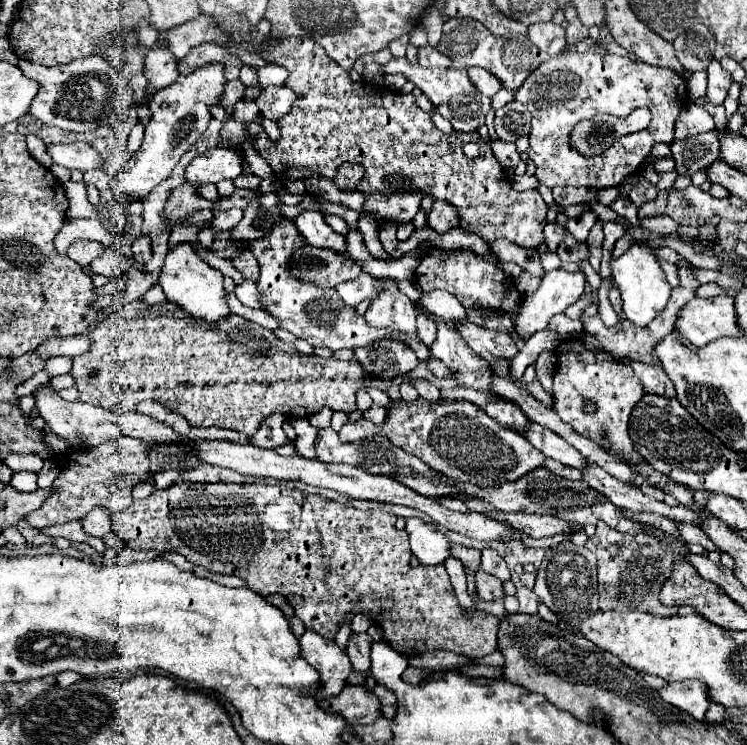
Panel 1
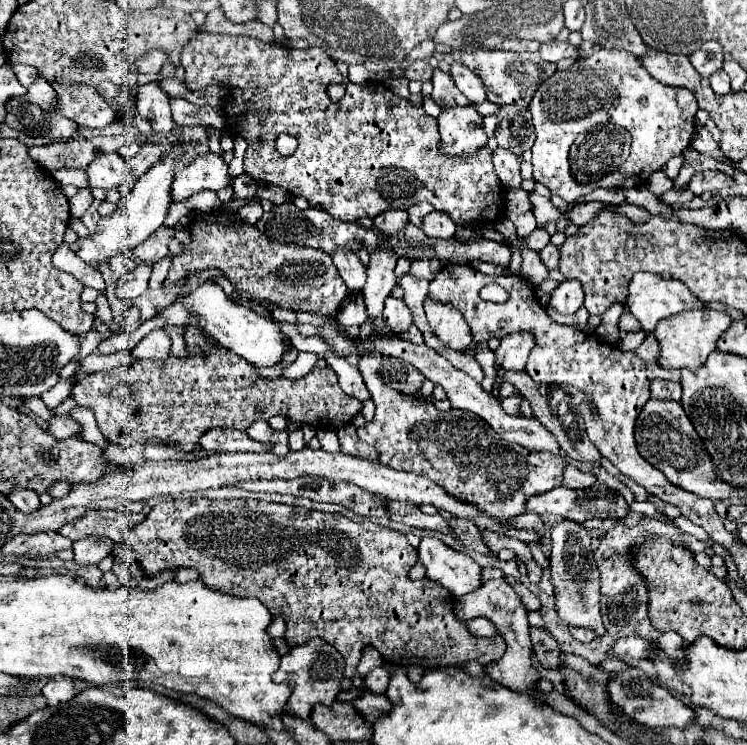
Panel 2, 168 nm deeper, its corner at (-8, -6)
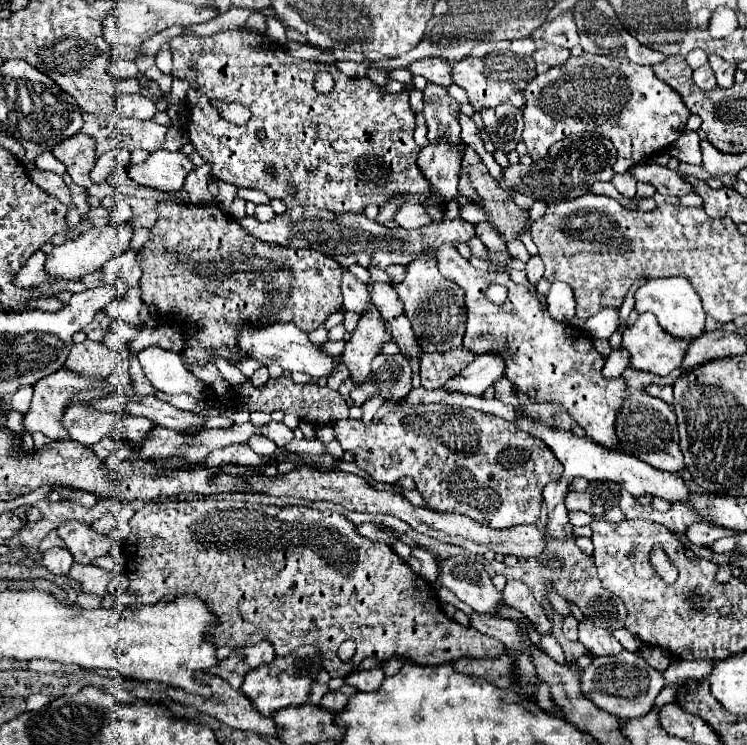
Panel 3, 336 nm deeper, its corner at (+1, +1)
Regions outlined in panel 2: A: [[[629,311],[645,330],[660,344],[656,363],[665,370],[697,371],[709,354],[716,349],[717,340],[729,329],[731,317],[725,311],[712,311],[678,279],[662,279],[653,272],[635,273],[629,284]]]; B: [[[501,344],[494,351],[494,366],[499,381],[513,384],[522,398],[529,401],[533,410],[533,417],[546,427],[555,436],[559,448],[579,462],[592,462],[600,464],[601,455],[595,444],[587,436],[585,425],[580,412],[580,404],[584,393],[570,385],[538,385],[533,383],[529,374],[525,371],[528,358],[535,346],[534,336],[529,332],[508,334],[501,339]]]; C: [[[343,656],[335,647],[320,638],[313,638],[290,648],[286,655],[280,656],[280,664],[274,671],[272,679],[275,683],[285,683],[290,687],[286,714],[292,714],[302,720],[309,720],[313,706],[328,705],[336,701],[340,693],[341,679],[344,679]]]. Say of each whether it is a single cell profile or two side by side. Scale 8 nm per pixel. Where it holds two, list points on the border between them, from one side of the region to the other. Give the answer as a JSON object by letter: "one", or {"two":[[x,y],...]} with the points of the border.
{"A":{"two":[[705,308],[682,310],[676,314],[666,316],[655,325],[651,331],[652,333]]},"B":{"two":[[496,370],[510,370],[524,370]]},"C":"one"}

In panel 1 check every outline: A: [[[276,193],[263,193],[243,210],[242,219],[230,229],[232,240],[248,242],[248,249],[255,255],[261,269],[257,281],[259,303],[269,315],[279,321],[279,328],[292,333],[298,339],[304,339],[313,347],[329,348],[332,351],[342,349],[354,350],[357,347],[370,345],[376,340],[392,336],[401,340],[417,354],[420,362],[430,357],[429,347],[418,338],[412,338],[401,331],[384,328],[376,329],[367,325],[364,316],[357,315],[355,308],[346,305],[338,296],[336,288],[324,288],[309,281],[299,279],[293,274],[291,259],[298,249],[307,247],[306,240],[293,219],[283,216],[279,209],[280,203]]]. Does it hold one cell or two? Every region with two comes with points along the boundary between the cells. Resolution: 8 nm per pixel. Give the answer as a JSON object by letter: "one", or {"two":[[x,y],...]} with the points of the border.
{"A":{"two":[[282,216],[270,226],[263,236],[247,241]]}}

